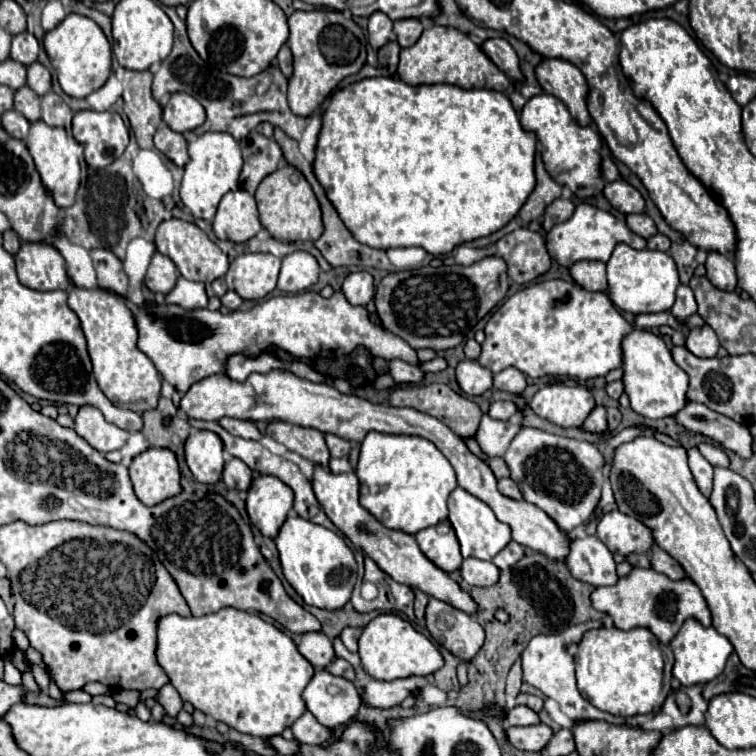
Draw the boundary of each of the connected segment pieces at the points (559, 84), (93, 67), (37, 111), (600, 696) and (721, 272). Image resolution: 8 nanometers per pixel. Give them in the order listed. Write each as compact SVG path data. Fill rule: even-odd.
M543 58L535 68L535 76L547 94L567 104L569 112L581 126L591 124L585 104L587 82L575 64L561 58Z
M69 14L57 28L49 30L43 40L45 52L57 72L57 80L65 94L73 98L83 98L101 88L111 74L111 46L103 30L87 16Z
M23 86L15 92L15 110L21 112L29 122L37 122L41 118L41 98L29 88Z
M619 628L587 630L579 642L577 686L593 706L613 716L649 714L661 708L671 692L673 652L661 644L649 630L635 628L623 632Z
M709 252L705 266L707 266L707 278L719 290L731 292L737 288L737 272L735 272L735 262L731 260L731 256Z

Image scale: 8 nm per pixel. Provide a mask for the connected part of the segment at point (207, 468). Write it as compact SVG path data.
M199 430L187 438L185 444L187 466L193 476L203 484L215 484L221 480L223 470L223 442L217 434Z

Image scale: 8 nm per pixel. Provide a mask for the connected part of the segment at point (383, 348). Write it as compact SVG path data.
M319 292L275 296L265 298L251 310L235 310L229 314L211 312L207 308L183 310L181 306L157 300L153 304L147 302L135 314L135 320L139 328L139 350L143 350L153 360L159 374L181 392L187 392L191 384L207 376L219 374L229 354L245 352L255 356L265 348L281 348L297 358L317 358L349 354L357 346L365 346L373 356L385 360L399 358L421 366L425 372L447 368L443 358L421 364L415 350L405 340L371 324L365 306L351 306L341 292L335 292L331 298L323 298Z

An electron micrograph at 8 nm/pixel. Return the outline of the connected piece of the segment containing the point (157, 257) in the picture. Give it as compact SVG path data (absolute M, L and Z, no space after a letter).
M155 252L153 260L149 264L149 270L145 274L145 286L151 292L167 294L173 290L177 278L179 278L179 270L175 268L175 264L171 264L171 260L167 256Z

